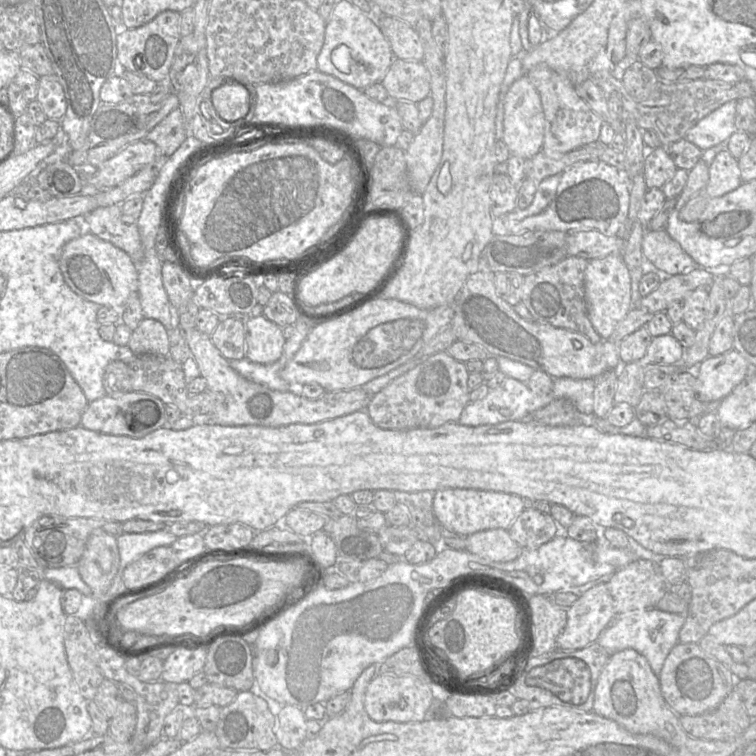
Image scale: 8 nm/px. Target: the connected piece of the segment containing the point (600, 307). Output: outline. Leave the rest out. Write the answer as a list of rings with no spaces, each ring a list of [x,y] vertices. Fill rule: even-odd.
[[[620,254],[590,260],[584,273],[584,291],[588,317],[603,340],[609,339],[631,307],[630,271]]]

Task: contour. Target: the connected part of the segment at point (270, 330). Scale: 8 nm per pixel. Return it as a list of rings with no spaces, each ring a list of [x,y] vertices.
[[[261,313],[244,318],[245,358],[253,363],[268,365],[282,355],[286,340],[282,328]]]

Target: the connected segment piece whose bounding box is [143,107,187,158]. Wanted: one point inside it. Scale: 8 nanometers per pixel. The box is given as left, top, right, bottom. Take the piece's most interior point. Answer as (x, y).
(168, 135)

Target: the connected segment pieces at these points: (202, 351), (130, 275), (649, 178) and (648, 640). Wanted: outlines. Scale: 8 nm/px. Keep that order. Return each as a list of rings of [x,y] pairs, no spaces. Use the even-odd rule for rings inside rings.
[[[197,329],[186,332],[191,357],[197,363],[200,376],[206,380],[207,389],[216,395],[216,407],[211,414],[214,424],[221,426],[258,425],[282,427],[290,424],[316,424],[332,420],[356,411],[366,410],[370,396],[363,388],[325,392],[318,399],[307,399],[299,395],[298,389],[288,392],[271,390],[241,376],[231,368],[229,361],[211,342],[209,336]]]
[[[89,231],[63,246],[59,267],[72,291],[99,306],[121,309],[132,293],[138,293],[138,265],[126,252]]]
[[[660,146],[653,149],[644,162],[644,176],[648,189],[661,189],[674,177],[677,169],[667,148]]]
[[[653,607],[616,616],[616,623],[612,627],[607,627],[597,642],[610,655],[624,649],[636,650],[647,659],[653,672],[659,677],[666,657],[671,649],[679,643],[679,632],[686,620],[685,615],[664,612]]]

